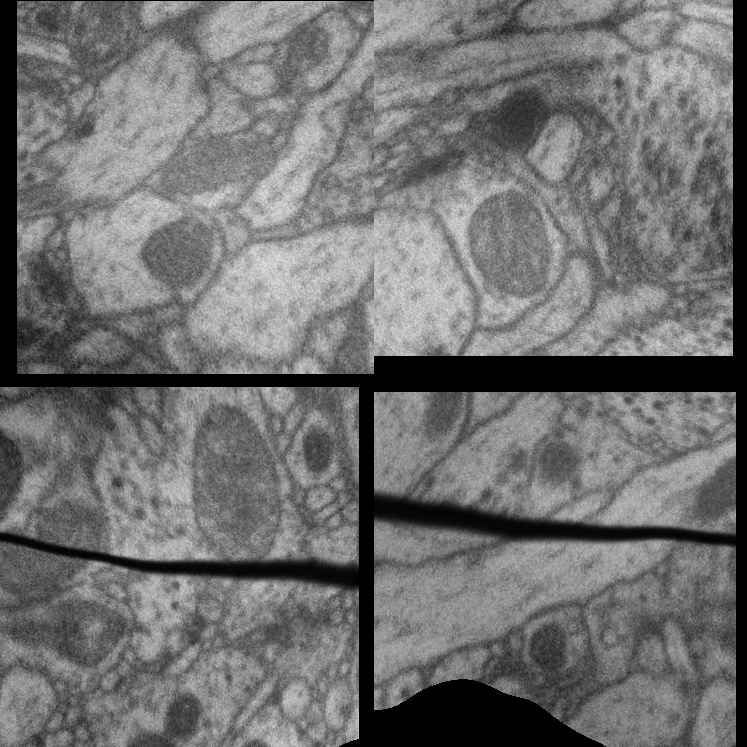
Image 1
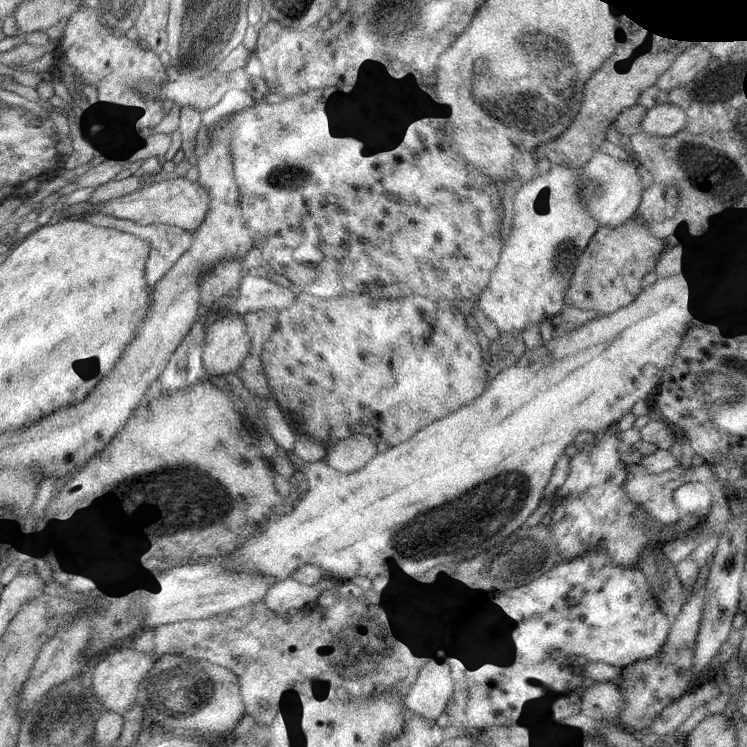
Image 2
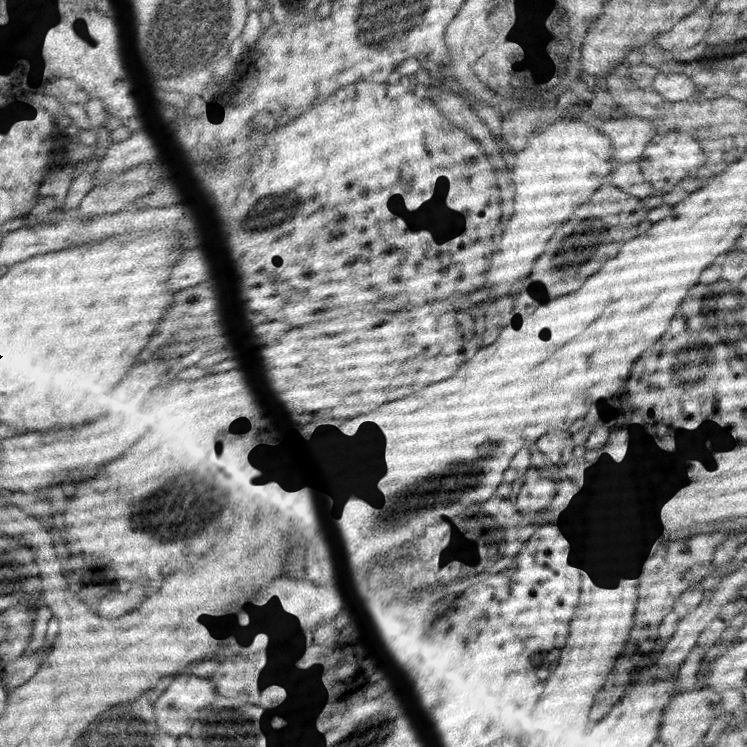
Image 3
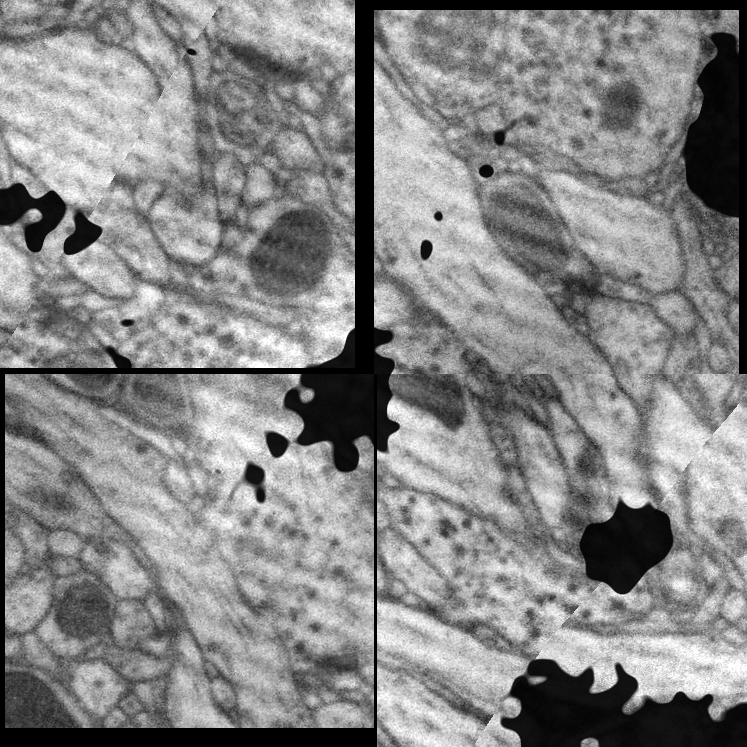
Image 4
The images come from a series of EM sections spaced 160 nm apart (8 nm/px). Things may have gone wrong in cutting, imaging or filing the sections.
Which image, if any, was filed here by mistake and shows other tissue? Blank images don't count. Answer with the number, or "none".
none

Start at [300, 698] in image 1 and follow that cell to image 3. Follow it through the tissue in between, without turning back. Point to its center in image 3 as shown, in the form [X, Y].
[689, 715]

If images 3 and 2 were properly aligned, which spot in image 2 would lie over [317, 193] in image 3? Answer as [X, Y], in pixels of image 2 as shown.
[318, 169]

